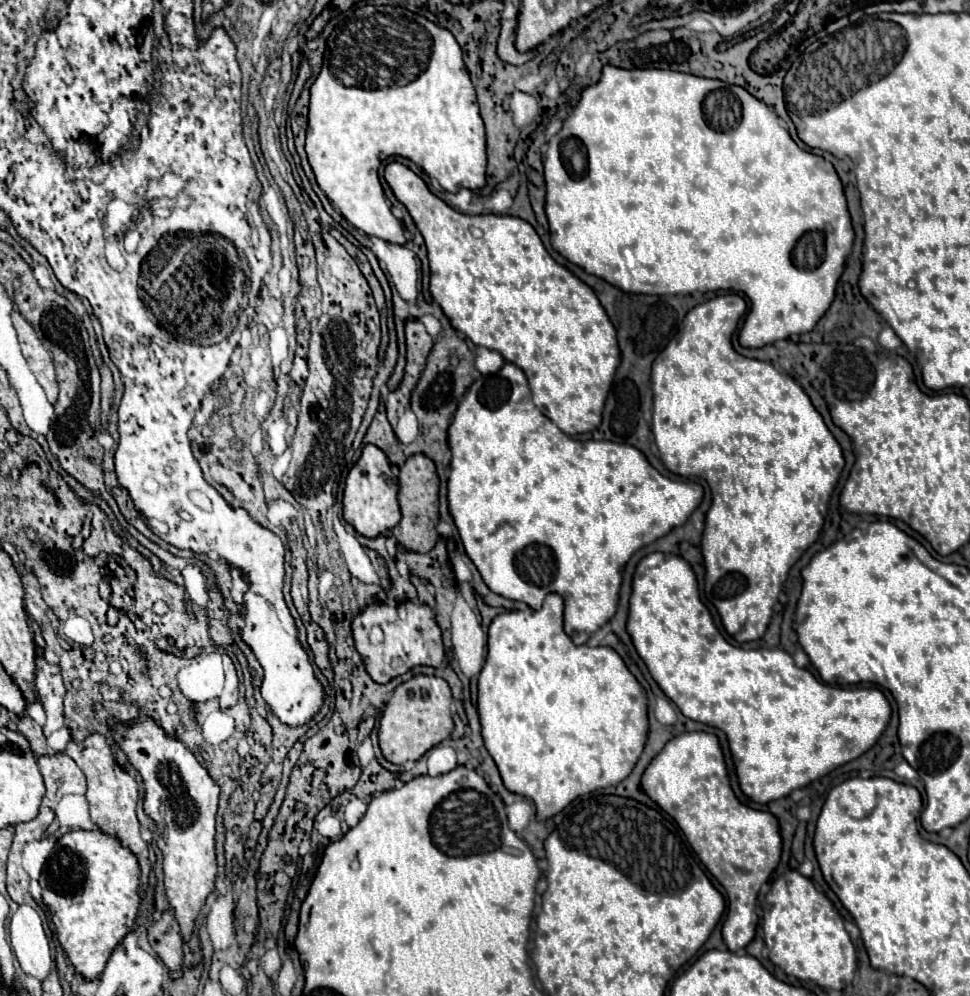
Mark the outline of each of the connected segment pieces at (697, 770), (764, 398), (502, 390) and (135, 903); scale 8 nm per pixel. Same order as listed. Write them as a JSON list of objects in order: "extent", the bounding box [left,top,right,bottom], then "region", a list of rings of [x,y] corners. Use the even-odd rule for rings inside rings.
[{"extent":[641,732,781,952],"region":[[[685,732],[671,738],[645,768],[641,788],[679,824],[699,860],[725,888],[727,916],[721,930],[723,940],[731,952],[745,948],[757,928],[755,900],[759,888],[777,868],[781,856],[777,818],[769,812],[747,808],[735,798],[719,740],[707,732]]]},{"extent":[651,294,845,642],"region":[[[739,294],[717,296],[709,302],[695,306],[683,318],[679,332],[669,340],[667,348],[655,358],[655,364],[653,364],[653,370],[651,370],[651,390],[653,390],[653,426],[651,426],[651,430],[653,430],[653,436],[655,436],[655,444],[659,448],[661,460],[665,462],[665,466],[673,474],[679,474],[679,476],[693,474],[693,476],[707,480],[711,494],[713,494],[713,504],[711,504],[711,508],[705,516],[705,530],[703,530],[703,536],[701,536],[701,554],[703,554],[703,562],[705,562],[705,598],[717,608],[721,622],[723,622],[723,628],[737,642],[759,640],[765,634],[765,628],[767,628],[771,614],[773,614],[773,604],[777,602],[777,596],[781,592],[781,586],[787,578],[789,568],[817,540],[817,536],[823,528],[825,512],[827,512],[827,500],[829,500],[829,496],[831,496],[831,492],[833,492],[833,488],[839,480],[843,466],[845,466],[841,446],[837,444],[833,434],[827,430],[821,414],[813,408],[813,404],[807,398],[807,394],[803,392],[803,388],[793,378],[781,376],[771,366],[771,362],[751,360],[751,358],[745,358],[745,356],[737,354],[733,350],[731,334],[735,332],[739,318],[744,316],[746,311],[747,304]]]},{"extent":[447,364,703,644],"region":[[[505,364],[497,374],[481,376],[477,378],[469,390],[465,392],[463,400],[459,402],[453,420],[447,430],[447,442],[451,450],[451,472],[447,480],[447,502],[449,502],[449,514],[459,530],[461,542],[465,546],[467,556],[471,562],[477,566],[483,582],[499,596],[507,596],[509,600],[519,600],[525,602],[531,608],[539,608],[543,598],[551,592],[559,594],[565,600],[565,632],[575,644],[585,644],[589,640],[589,634],[597,632],[603,624],[609,622],[609,618],[617,610],[617,600],[619,600],[619,586],[621,586],[621,570],[631,558],[635,550],[641,546],[665,536],[671,532],[675,526],[685,524],[685,520],[691,516],[691,512],[699,506],[703,488],[699,484],[685,484],[685,482],[673,482],[665,476],[661,476],[649,462],[647,458],[633,446],[629,444],[615,444],[615,442],[597,442],[597,440],[587,440],[579,442],[573,440],[571,436],[563,434],[549,418],[545,418],[535,404],[531,402],[531,392],[527,386],[527,378],[521,368],[515,364]]]},{"extent":[39,830,139,980],"region":[[[101,830],[67,832],[49,854],[39,884],[43,888],[43,904],[51,912],[69,964],[85,980],[97,980],[139,912],[137,858],[119,840]]]}]

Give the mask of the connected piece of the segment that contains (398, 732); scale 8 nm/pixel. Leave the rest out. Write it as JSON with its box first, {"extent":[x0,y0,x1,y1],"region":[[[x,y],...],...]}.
{"extent":[379,676,453,764],"region":[[[413,676],[411,680],[399,684],[393,696],[385,704],[379,720],[379,746],[385,760],[393,764],[405,764],[419,760],[429,748],[443,742],[451,730],[453,720],[449,714],[451,690],[445,680],[435,676]]]}

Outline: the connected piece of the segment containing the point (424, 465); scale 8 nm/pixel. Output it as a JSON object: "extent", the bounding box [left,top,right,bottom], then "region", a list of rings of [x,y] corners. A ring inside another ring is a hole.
{"extent":[391,456,439,552],"region":[[[411,456],[399,472],[399,506],[401,506],[401,522],[391,530],[397,542],[411,552],[429,552],[437,542],[437,524],[439,524],[439,478],[435,472],[435,464],[427,460],[427,456]]]}

